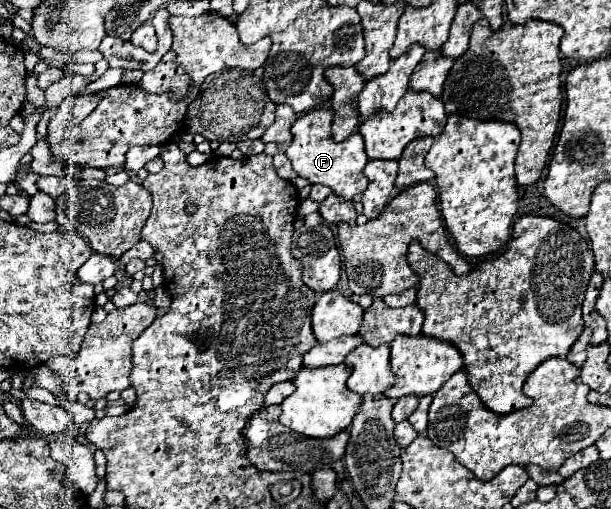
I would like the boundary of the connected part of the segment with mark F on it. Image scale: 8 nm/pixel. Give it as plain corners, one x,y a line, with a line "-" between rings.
315,108
311,112
305,112
299,116
291,128
293,142
285,150
287,158
293,164
293,170
307,178
311,184
325,184
335,194
339,194
345,200
353,200
353,196
365,192
367,178
363,176
363,168
369,162
365,148
363,148
363,136
359,132
353,132
343,142
335,142
331,138
331,120
333,120
331,108

